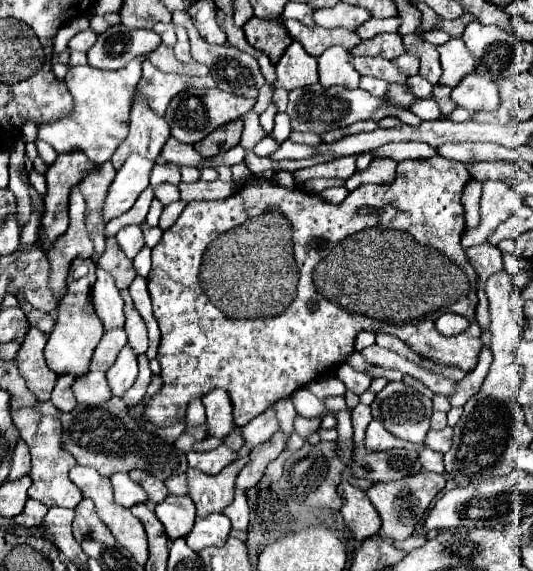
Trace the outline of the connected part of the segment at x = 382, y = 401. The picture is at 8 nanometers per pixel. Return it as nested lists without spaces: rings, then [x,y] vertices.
[[[403,381],[389,383],[375,397],[371,409],[373,409],[373,419],[381,421],[383,427],[387,427],[387,431],[391,431],[399,439],[405,439],[405,441],[411,441],[411,443],[423,443],[423,439],[427,437],[429,421],[431,421],[431,415],[433,415],[431,399],[425,397],[423,393],[415,391],[413,387],[407,387]]]

